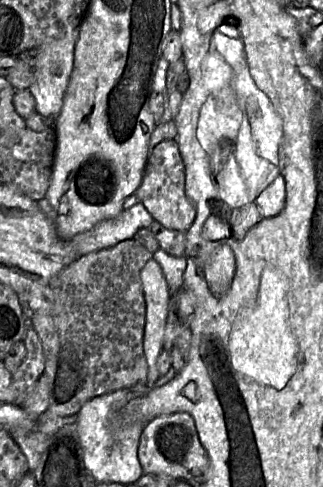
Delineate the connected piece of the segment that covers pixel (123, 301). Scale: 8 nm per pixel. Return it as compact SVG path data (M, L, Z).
M131 238L121 241L112 247L78 257L49 282L50 287L54 290L56 295L56 309L54 309L52 313L34 312L31 318L32 326L37 331L43 345L45 368L23 407L25 412L32 419L37 421L37 429L43 434L54 435L62 426L75 423L78 412L89 399L111 393L119 389L130 388L145 382L147 375L147 363L144 353L143 337L146 311L141 281L141 270L152 257L153 253L149 252L135 238Z

